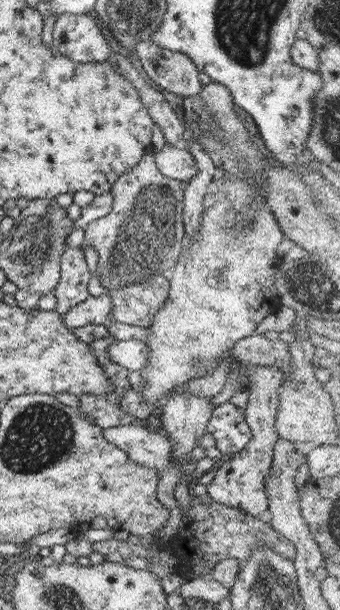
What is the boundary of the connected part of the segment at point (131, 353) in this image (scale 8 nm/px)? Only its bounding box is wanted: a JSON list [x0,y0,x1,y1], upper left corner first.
[106,338,149,373]

